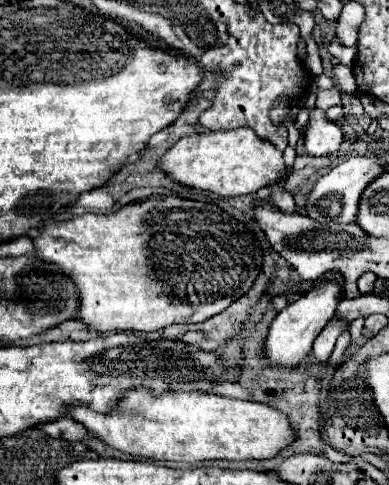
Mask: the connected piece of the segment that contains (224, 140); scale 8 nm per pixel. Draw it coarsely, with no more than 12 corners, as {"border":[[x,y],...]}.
{"border":[[250,128],[184,136],[158,160],[182,186],[254,194],[286,170]]}

